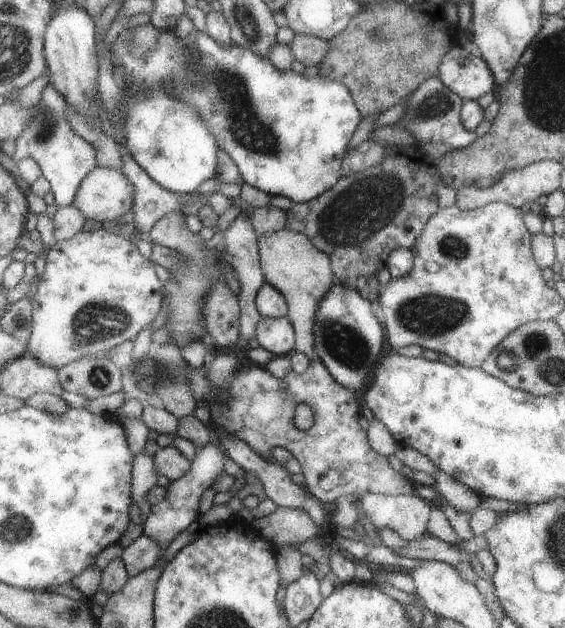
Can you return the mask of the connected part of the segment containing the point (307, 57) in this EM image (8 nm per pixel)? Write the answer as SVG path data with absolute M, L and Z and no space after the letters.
M296 33L291 48L293 56L306 66L321 65L332 49L332 40L322 39L318 35Z

